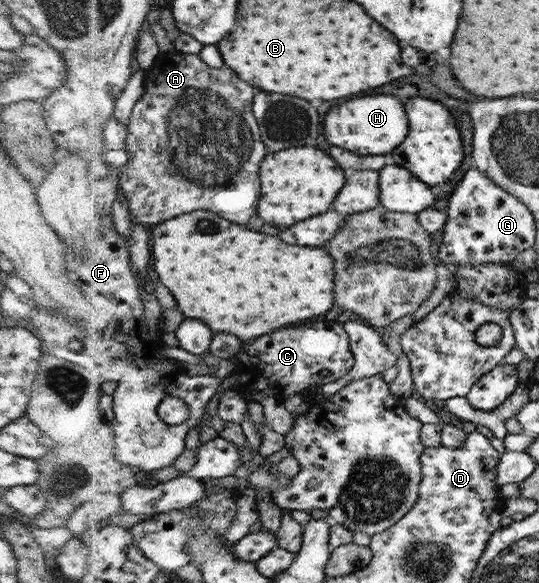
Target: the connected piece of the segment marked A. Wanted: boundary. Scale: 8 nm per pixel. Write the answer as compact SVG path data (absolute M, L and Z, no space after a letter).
M179 51L162 52L153 67L148 69L146 79L146 93L134 108L129 128L126 152L132 154L132 162L126 164L123 161L121 211L132 211L140 218L142 223L156 225L178 218L179 215L198 210L216 212L218 215L224 215L226 219L236 221L236 223L250 223L254 217L258 217L258 205L260 205L260 199L262 199L260 167L262 167L262 161L268 157L270 151L268 151L268 144L264 143L264 139L262 139L261 125L255 115L254 97L256 97L256 87L252 87L248 81L240 79L238 73L234 69L230 69L230 67L216 69L208 65L202 59L200 53L188 54Z

